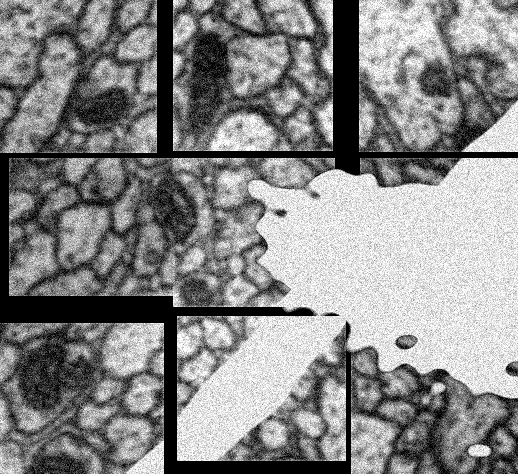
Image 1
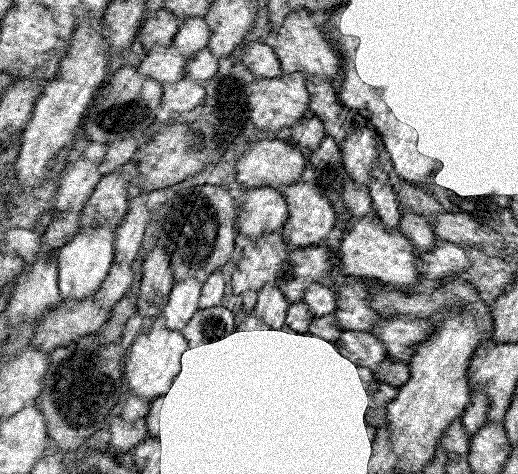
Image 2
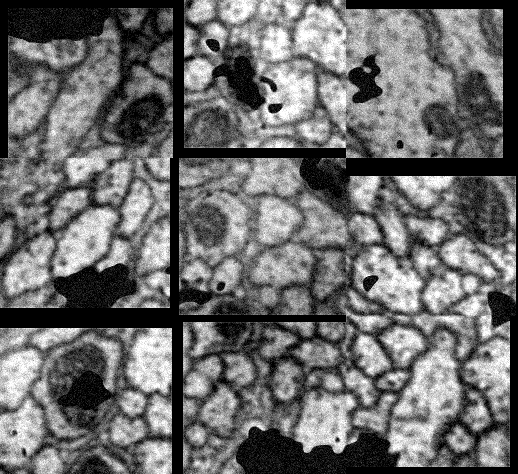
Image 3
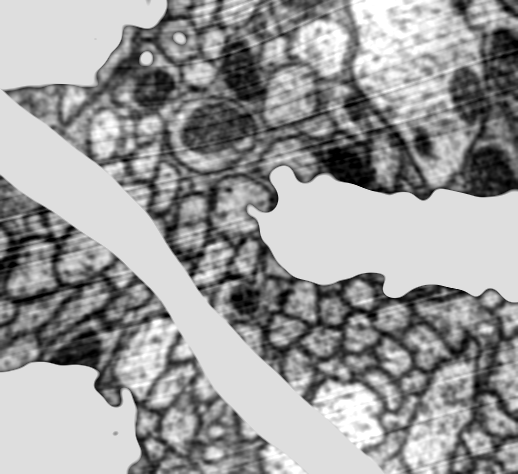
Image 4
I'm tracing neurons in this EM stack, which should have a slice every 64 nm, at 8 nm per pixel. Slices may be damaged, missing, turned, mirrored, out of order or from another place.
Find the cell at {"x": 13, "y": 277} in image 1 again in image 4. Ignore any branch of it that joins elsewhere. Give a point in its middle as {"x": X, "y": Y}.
{"x": 34, "y": 275}

